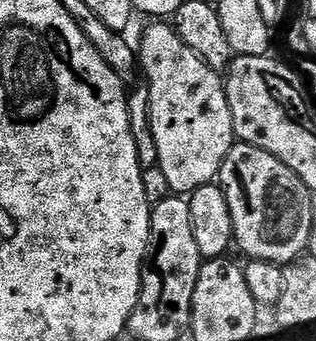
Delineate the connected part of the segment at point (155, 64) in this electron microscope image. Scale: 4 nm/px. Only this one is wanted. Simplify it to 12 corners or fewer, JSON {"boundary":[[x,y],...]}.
{"boundary":[[157,20],[139,42],[157,165],[188,196],[235,144],[222,75]]}

